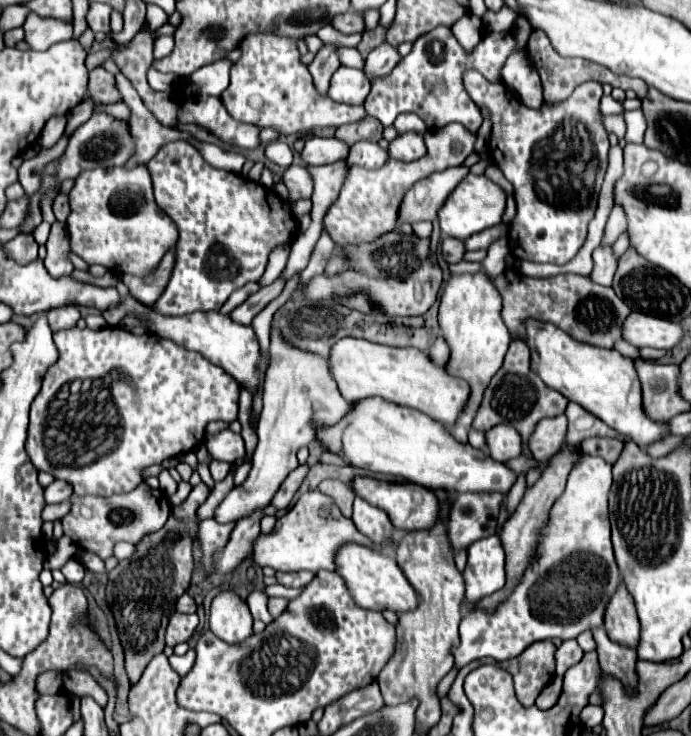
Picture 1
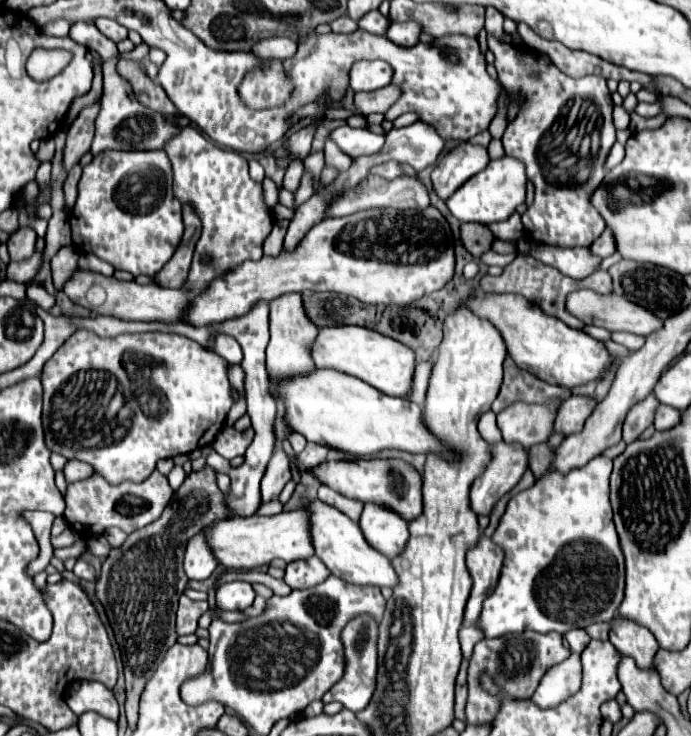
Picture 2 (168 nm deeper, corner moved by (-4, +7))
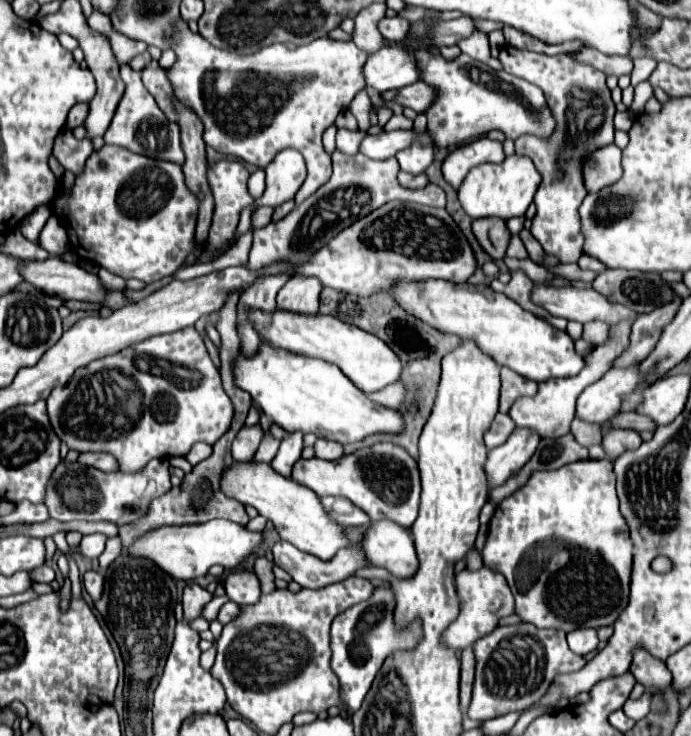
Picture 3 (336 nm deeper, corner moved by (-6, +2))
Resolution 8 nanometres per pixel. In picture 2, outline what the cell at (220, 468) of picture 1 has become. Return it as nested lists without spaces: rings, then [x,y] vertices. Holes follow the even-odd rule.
[[[224,427],[218,437],[214,439],[212,447],[224,457],[224,459],[234,459],[238,455],[244,455],[244,451],[248,449],[248,445],[252,443],[254,437],[254,429],[246,429],[246,431],[236,431],[234,427]]]

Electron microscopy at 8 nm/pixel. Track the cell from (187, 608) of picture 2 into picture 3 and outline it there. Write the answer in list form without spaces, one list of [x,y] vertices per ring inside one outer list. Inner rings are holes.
[[[224,594],[224,596],[214,596],[208,604],[206,604],[206,608],[202,608],[202,618],[204,620],[208,620],[208,622],[212,622],[212,620],[216,620],[216,616],[218,616],[218,612],[220,612],[220,608],[222,608],[222,604],[224,602],[228,602],[228,596]]]

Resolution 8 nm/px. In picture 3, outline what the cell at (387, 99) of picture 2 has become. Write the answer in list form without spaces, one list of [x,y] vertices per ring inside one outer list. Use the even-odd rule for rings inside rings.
[[[414,82],[410,86],[400,88],[400,92],[394,96],[394,102],[402,108],[412,108],[416,112],[424,112],[432,104],[432,86],[424,82]]]

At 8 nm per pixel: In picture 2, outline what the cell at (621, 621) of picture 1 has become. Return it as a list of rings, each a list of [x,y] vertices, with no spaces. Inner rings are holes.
[[[616,617],[610,631],[612,645],[626,657],[632,657],[638,667],[654,669],[654,655],[660,649],[658,641],[646,627],[638,627],[634,621],[626,621]]]

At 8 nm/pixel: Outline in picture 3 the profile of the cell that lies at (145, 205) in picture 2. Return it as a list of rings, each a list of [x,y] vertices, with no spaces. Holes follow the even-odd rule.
[[[102,146],[86,160],[84,172],[76,178],[70,196],[54,200],[54,208],[66,206],[66,230],[70,236],[70,250],[76,256],[96,262],[112,274],[128,280],[138,278],[146,284],[172,276],[194,248],[194,228],[198,202],[184,184],[184,174],[178,164],[134,154],[126,148]]]

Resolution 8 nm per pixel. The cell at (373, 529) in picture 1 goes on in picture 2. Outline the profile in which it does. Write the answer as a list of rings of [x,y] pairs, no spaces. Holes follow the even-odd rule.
[[[374,503],[364,505],[360,529],[366,541],[376,551],[388,555],[388,559],[394,559],[398,553],[402,553],[408,541],[408,523],[394,511]]]

